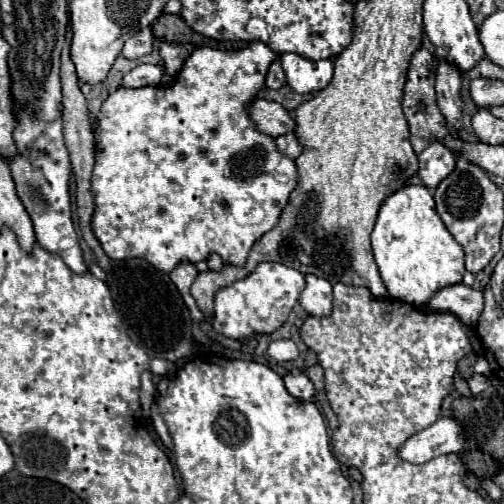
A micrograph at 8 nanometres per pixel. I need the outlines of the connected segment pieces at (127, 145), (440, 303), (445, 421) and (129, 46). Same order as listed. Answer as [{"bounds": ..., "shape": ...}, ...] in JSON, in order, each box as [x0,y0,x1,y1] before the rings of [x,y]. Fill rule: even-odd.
[{"bounds":[91,42,297,272],"shape":[[[249,42],[247,48],[243,50],[215,50],[215,48],[197,48],[189,60],[183,64],[183,70],[179,72],[177,80],[171,86],[145,86],[145,88],[125,88],[119,86],[109,98],[103,102],[99,114],[97,114],[97,124],[99,130],[95,134],[97,148],[99,152],[95,154],[95,168],[93,168],[93,178],[91,178],[91,188],[97,200],[97,212],[93,214],[93,230],[97,232],[97,238],[107,252],[109,258],[113,260],[127,260],[133,256],[141,256],[149,260],[157,270],[161,272],[171,272],[181,260],[189,262],[199,262],[205,260],[211,252],[221,254],[225,264],[245,264],[249,248],[271,228],[277,226],[279,214],[289,202],[291,190],[297,186],[297,168],[291,158],[285,158],[271,136],[265,136],[257,132],[255,124],[245,116],[245,104],[257,96],[257,92],[265,86],[265,76],[269,66],[279,58],[277,52],[273,52],[269,46],[263,42]]]},{"bounds":[429,284,483,326],"shape":[[[453,284],[437,290],[429,300],[429,308],[437,312],[451,312],[465,326],[475,326],[483,308],[483,296],[469,286]]]},{"bounds":[399,416,465,464],"shape":[[[441,416],[435,424],[431,424],[429,428],[413,434],[401,448],[399,448],[399,456],[411,464],[423,464],[431,458],[443,456],[443,454],[453,454],[453,452],[461,452],[465,444],[465,438],[461,434],[461,422],[455,416]]]},{"bounds":[123,26,155,58],"shape":[[[151,26],[135,32],[123,46],[123,56],[125,58],[141,58],[145,54],[149,54],[153,50],[153,44],[155,44],[155,36],[153,36],[153,30]]]}]

